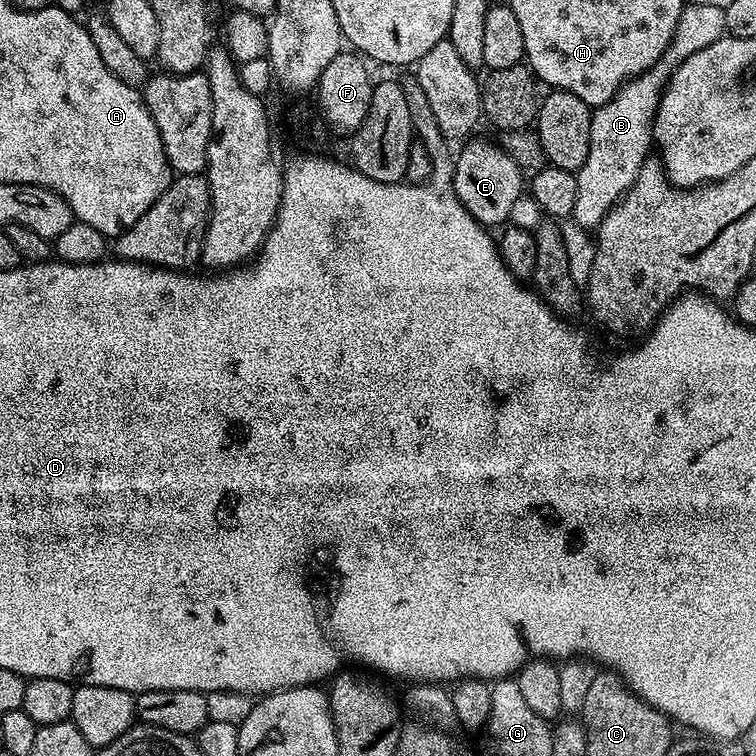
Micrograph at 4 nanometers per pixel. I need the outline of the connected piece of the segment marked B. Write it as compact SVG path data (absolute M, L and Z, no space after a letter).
M689 3L680 16L676 33L660 61L641 76L635 76L627 84L623 84L618 94L610 98L610 102L593 111L590 122L590 154L586 154L586 162L582 162L582 166L575 173L578 198L574 198L571 215L573 221L587 230L599 229L608 211L628 193L628 187L634 182L638 170L649 159L650 149L654 144L652 118L660 100L660 93L664 91L664 85L672 75L673 68L698 50L719 40L725 32L724 9Z

